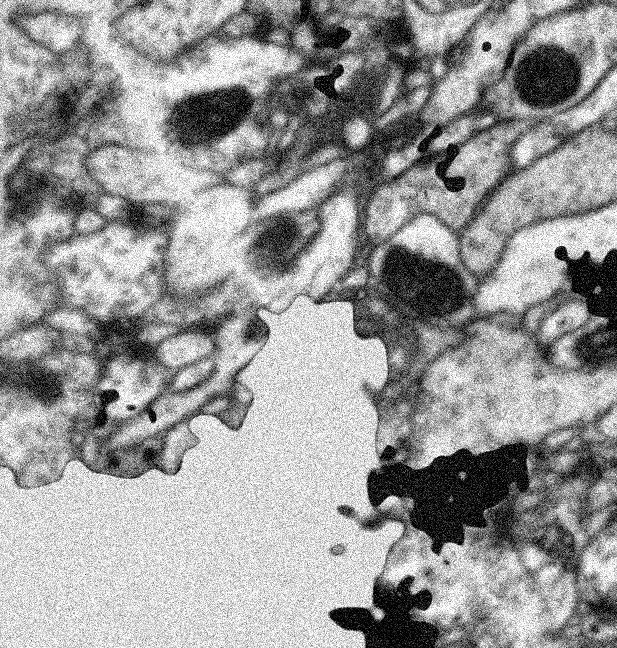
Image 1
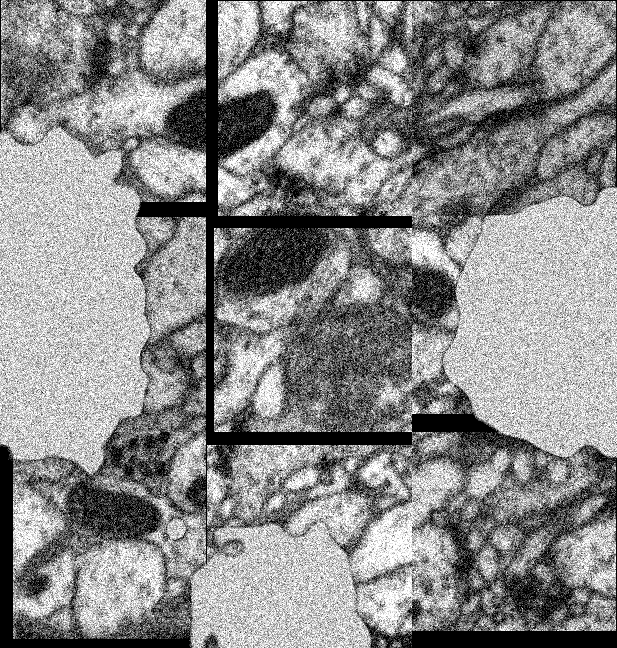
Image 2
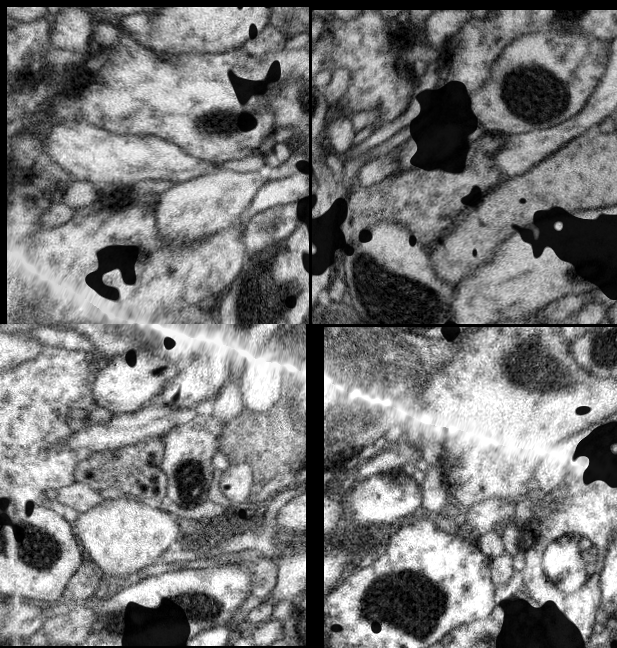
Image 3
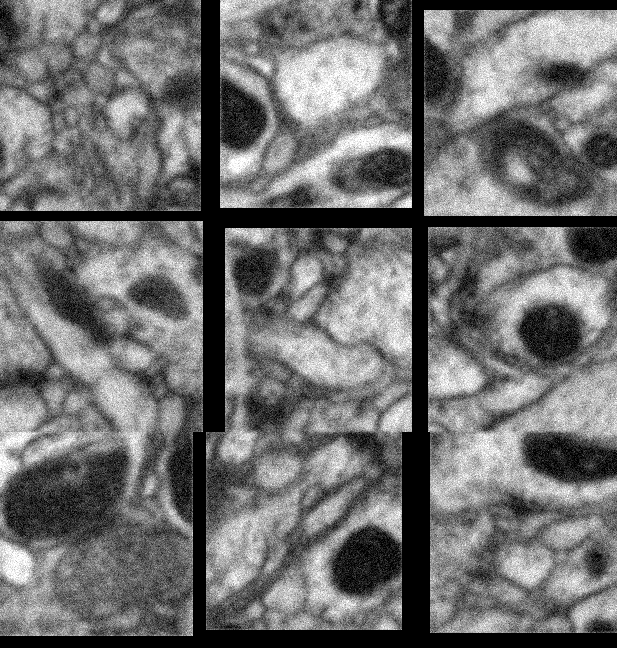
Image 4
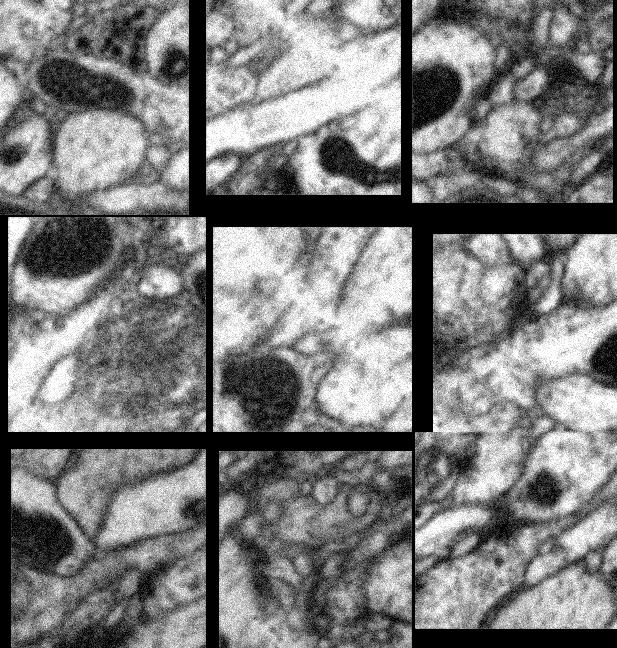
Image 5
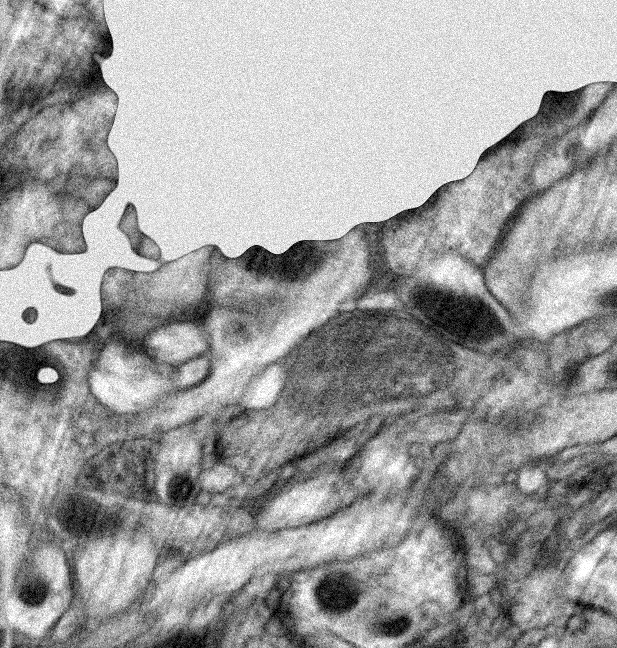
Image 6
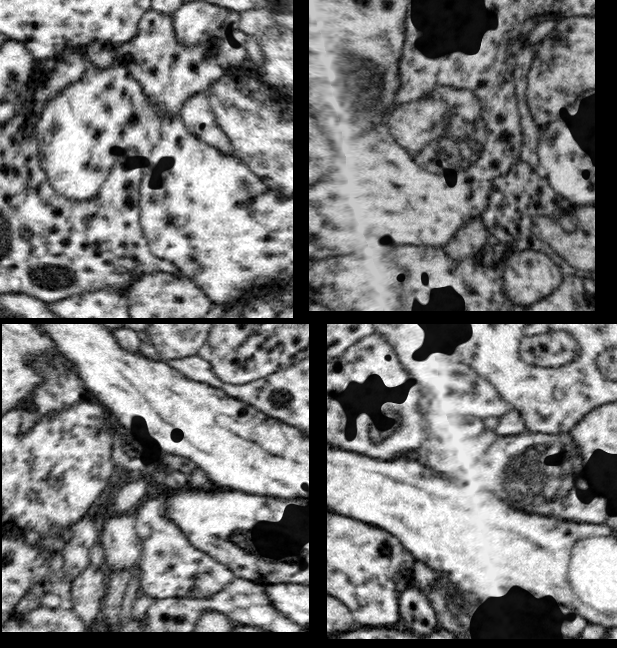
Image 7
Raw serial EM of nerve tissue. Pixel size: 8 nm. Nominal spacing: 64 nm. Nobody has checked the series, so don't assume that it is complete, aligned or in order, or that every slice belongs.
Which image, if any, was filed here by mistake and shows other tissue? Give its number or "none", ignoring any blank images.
7

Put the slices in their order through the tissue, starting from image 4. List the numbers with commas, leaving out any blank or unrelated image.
4, 3, 1, 6, 5, 2

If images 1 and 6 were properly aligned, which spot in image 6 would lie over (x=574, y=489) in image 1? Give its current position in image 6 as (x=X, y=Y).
(x=581, y=497)

